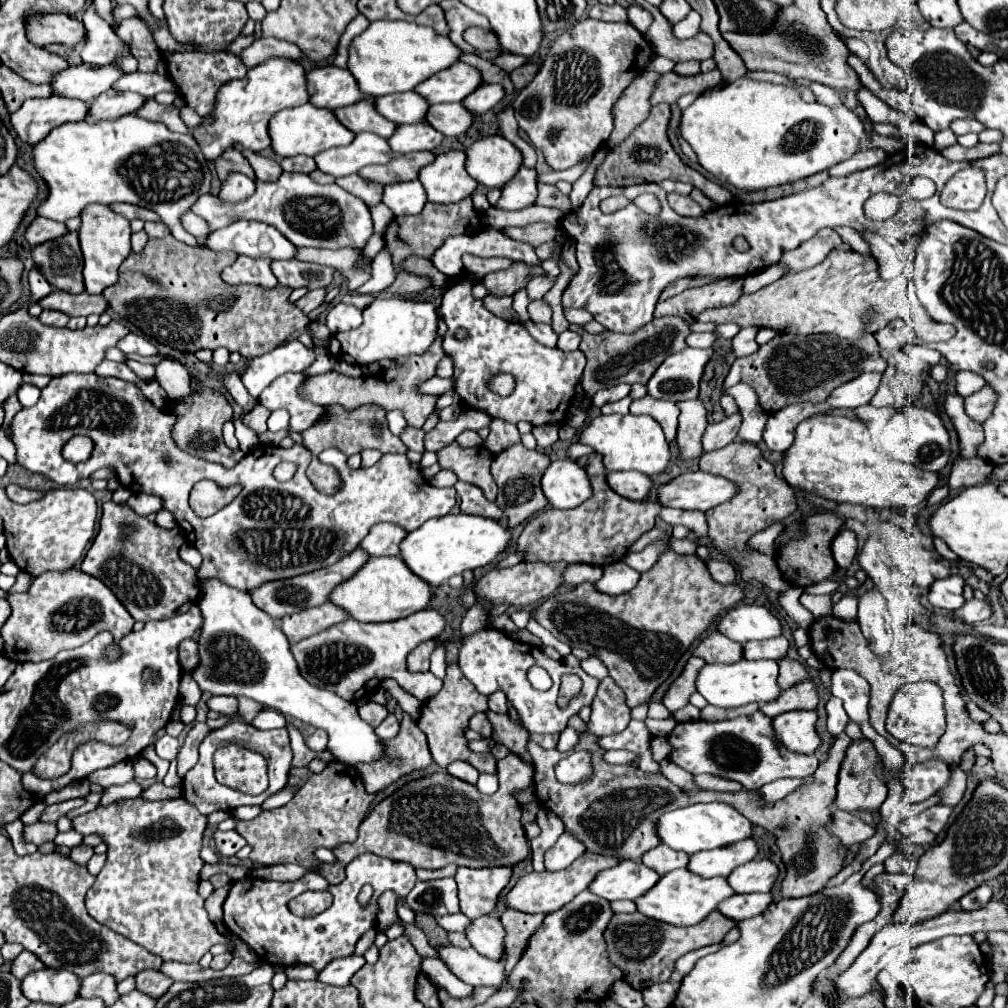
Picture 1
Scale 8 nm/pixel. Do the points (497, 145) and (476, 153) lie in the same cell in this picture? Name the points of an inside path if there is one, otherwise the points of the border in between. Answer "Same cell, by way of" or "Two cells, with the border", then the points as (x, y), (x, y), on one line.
Same cell, by way of (487, 153)

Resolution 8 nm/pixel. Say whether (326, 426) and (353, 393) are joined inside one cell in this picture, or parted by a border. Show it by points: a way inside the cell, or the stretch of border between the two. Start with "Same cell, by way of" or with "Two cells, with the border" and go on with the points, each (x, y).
Two cells, with the border (324, 407), (330, 404), (341, 404), (344, 408), (353, 410), (364, 404), (378, 404), (378, 406), (387, 411)

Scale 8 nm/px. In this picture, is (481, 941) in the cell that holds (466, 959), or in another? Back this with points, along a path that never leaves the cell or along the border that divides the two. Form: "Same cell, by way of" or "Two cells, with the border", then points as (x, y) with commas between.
Two cells, with the border (471, 947), (474, 948), (476, 952), (479, 952), (480, 954), (483, 954), (484, 956), (491, 958), (492, 960), (501, 961)

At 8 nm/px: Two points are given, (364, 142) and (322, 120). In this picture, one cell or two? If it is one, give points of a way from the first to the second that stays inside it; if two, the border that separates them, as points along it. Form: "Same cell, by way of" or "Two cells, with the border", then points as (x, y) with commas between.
Two cells, with the border (313, 157), (316, 154), (323, 152), (324, 150), (329, 150), (330, 148), (348, 146), (348, 144), (351, 144), (352, 140), (354, 140), (355, 135)

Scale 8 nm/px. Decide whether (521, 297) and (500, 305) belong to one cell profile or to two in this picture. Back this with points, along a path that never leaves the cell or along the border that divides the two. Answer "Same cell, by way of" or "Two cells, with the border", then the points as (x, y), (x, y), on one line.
Two cells, with the border (513, 296), (513, 307), (514, 310), (516, 310), (517, 312), (518, 320)

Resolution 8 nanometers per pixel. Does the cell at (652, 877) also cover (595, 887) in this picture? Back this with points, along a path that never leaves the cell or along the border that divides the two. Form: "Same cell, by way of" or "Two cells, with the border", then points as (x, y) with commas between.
Same cell, by way of (632, 882)

